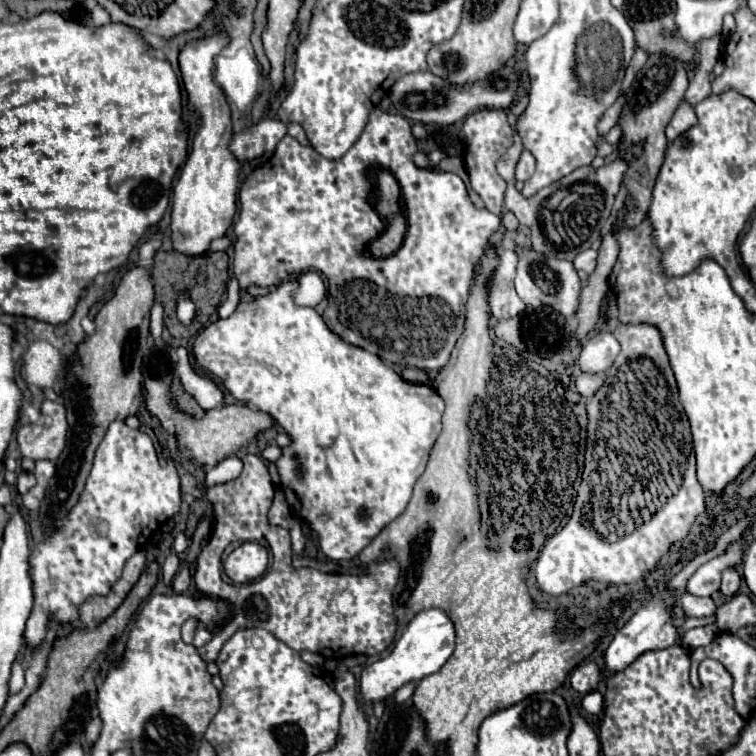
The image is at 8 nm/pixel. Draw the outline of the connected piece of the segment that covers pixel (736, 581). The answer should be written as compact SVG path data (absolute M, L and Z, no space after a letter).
M726 568L722 572L722 584L720 584L720 592L726 596L726 600L730 600L740 588L740 574L736 572L736 568Z

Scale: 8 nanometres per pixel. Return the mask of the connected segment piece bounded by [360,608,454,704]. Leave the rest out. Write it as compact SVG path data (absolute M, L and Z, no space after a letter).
M438 608L422 610L406 626L406 632L402 632L402 636L394 644L394 650L386 658L364 666L360 676L360 704L382 702L404 684L408 682L418 684L422 678L438 672L450 658L452 650L454 650L454 624L450 622L450 618Z

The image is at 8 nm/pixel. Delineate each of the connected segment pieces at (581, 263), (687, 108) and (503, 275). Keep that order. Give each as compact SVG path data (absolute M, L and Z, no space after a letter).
M584 250L572 264L576 270L584 270L586 274L590 274L596 268L596 250Z
M682 100L682 104L676 108L672 120L666 126L666 136L668 140L674 140L676 136L680 136L682 132L686 132L688 128L692 128L696 124L696 114L694 114L694 106L686 100Z
M500 250L500 264L490 280L490 310L496 320L508 320L518 316L526 304L514 290L514 278L518 270L518 256L514 250Z

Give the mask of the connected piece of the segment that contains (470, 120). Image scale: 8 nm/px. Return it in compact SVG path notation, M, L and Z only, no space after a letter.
M480 109L474 114L470 114L464 122L464 140L466 140L466 156L464 156L464 164L466 164L466 172L470 176L470 184L472 188L480 194L480 198L484 200L486 208L494 214L502 214L502 204L504 204L504 190L506 190L506 182L498 176L496 172L496 160L506 152L506 148L512 144L512 128L508 124L506 112L496 109Z

